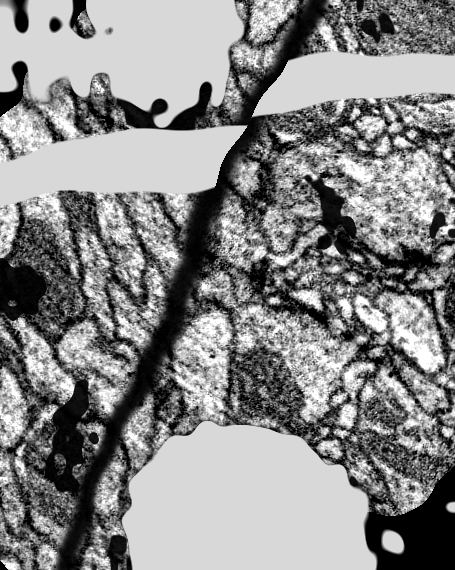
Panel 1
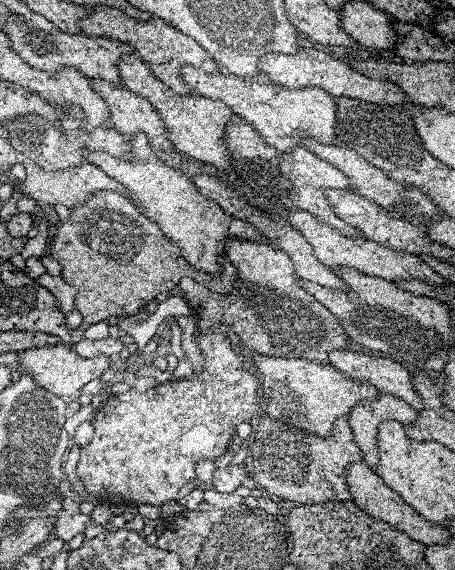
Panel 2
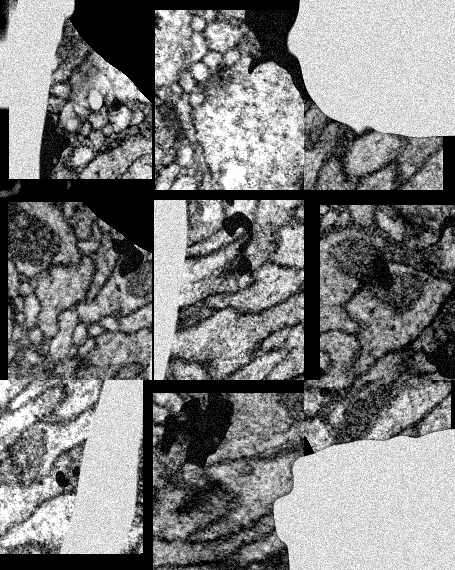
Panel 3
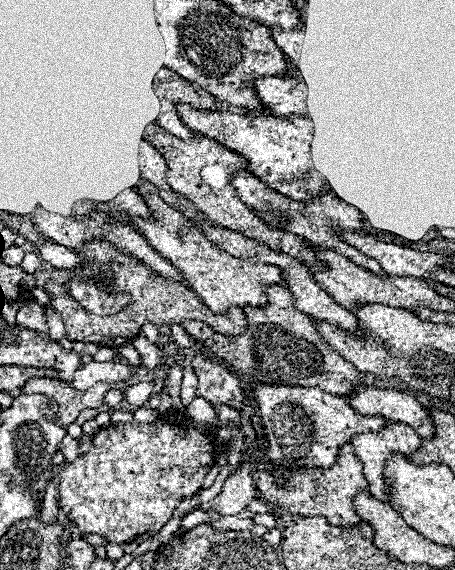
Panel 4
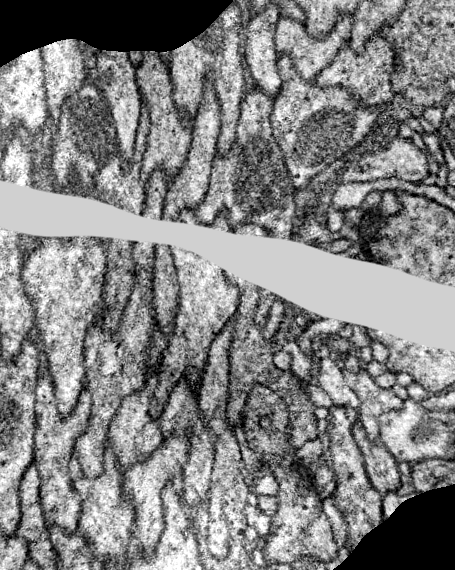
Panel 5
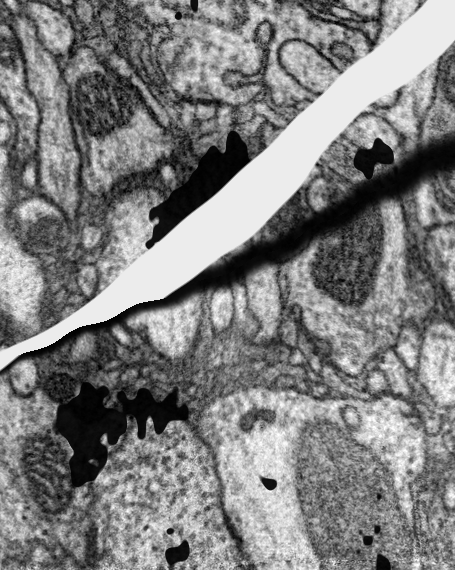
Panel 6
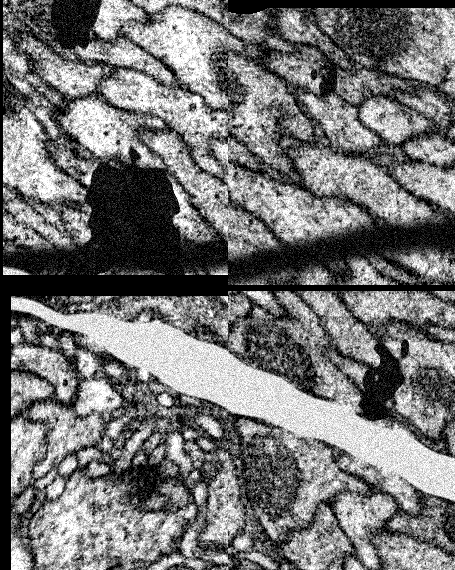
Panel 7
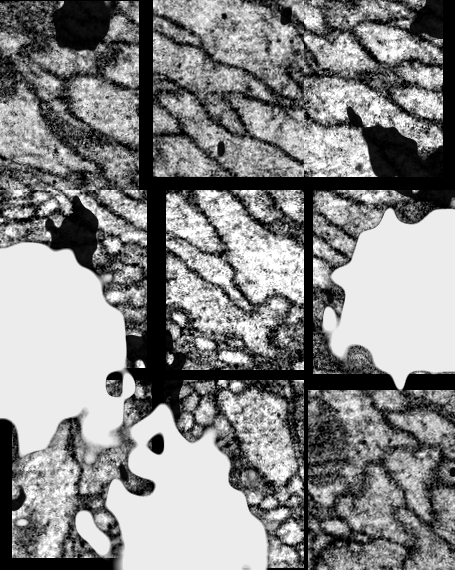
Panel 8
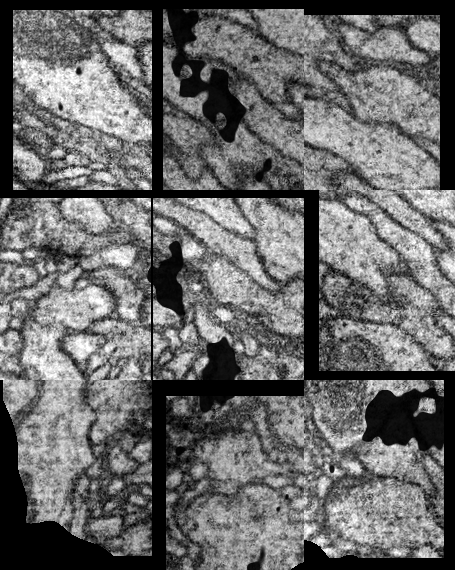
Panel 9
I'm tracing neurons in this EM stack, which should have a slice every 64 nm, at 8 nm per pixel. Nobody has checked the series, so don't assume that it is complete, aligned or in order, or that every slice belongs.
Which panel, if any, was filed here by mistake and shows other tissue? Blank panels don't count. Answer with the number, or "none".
6

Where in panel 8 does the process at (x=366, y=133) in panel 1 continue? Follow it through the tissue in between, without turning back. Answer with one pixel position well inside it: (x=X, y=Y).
(x=261, y=420)

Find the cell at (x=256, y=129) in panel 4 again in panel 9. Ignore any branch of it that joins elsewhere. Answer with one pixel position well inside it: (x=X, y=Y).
(x=385, y=157)

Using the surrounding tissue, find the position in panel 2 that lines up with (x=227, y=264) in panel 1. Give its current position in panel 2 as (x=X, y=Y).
(x=221, y=295)

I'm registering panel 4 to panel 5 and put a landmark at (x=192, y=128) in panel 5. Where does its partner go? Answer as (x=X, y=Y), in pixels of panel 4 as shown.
(x=363, y=319)

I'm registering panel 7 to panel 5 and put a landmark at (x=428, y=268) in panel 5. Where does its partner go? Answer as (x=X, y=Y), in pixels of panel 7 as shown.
(x=102, y=518)

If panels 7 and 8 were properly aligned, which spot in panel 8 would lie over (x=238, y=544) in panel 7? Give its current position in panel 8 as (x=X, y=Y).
(x=287, y=492)

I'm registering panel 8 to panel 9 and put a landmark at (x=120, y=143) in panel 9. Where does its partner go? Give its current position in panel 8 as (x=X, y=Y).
(x=60, y=183)

